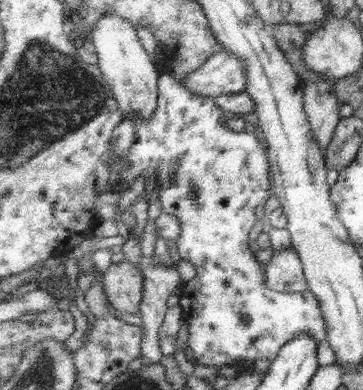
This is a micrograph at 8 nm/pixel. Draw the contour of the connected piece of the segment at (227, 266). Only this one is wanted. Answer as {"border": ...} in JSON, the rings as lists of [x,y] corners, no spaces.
{"border":[[[163,70],[162,75],[159,77],[160,96],[158,96],[158,108],[151,119],[145,119],[144,117],[138,117],[137,119],[131,119],[130,117],[123,117],[122,122],[114,129],[111,140],[113,140],[113,148],[117,152],[117,156],[129,160],[129,169],[124,169],[120,174],[121,184],[123,186],[130,186],[137,176],[144,176],[144,180],[152,174],[157,174],[155,182],[155,190],[159,195],[159,202],[161,203],[161,212],[166,214],[173,214],[179,218],[182,223],[182,234],[177,238],[177,252],[180,258],[188,260],[194,267],[197,274],[193,279],[190,279],[184,286],[180,294],[178,304],[182,308],[182,320],[190,324],[189,327],[189,348],[193,351],[195,356],[195,362],[205,366],[232,366],[236,363],[234,360],[248,360],[248,362],[254,362],[255,359],[268,359],[273,361],[278,355],[280,350],[285,347],[291,340],[294,340],[299,334],[302,334],[304,330],[309,332],[318,342],[327,338],[328,329],[326,319],[324,318],[320,301],[315,294],[308,288],[305,291],[299,293],[283,293],[274,289],[271,289],[265,283],[265,265],[259,261],[254,252],[250,250],[248,246],[248,240],[250,240],[250,230],[254,228],[254,222],[256,219],[256,208],[258,206],[264,206],[268,196],[270,196],[270,190],[274,193],[273,189],[270,189],[271,178],[271,164],[269,156],[266,156],[266,148],[260,144],[260,140],[256,138],[253,132],[246,132],[244,130],[240,132],[230,132],[230,128],[222,126],[222,124],[210,124],[208,118],[204,118],[204,114],[200,114],[202,110],[206,110],[206,104],[210,104],[212,97],[194,95],[192,91],[186,89],[183,84],[174,80],[174,76],[170,76],[170,73]]]}

